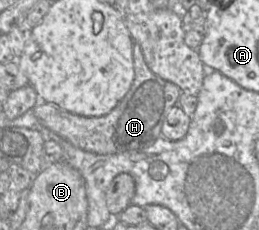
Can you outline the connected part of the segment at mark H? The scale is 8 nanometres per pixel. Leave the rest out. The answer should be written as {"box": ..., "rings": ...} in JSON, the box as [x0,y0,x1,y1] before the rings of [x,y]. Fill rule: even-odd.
{"box":[33,43,182,155],"rings":[[[137,43],[133,46],[134,80],[128,93],[106,115],[88,117],[70,113],[59,106],[40,102],[33,112],[43,126],[53,131],[72,145],[99,155],[139,151],[162,137],[161,131],[168,112],[182,95],[180,87],[166,81],[147,66]]]}

